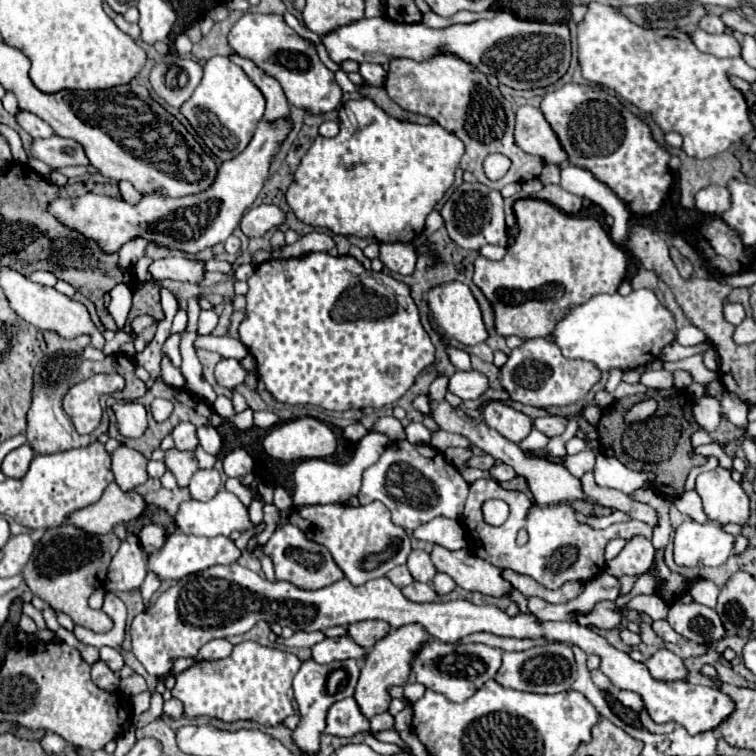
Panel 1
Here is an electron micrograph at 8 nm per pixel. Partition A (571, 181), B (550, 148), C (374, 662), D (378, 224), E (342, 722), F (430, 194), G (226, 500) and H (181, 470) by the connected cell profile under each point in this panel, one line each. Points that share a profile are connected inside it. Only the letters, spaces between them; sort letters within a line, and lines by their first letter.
A
B
C
D F
E
G
H

